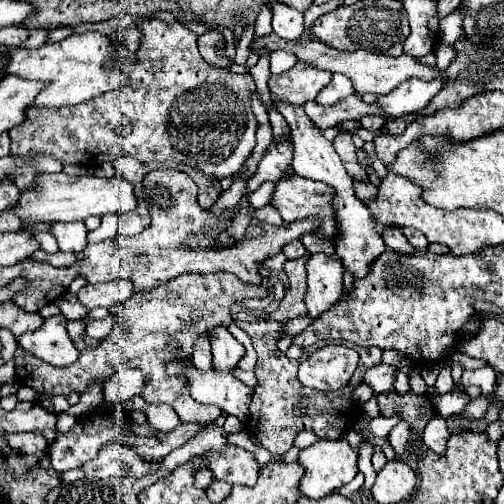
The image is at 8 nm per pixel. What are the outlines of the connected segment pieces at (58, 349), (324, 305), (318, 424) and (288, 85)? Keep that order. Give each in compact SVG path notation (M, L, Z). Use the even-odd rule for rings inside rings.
M60 313L54 317L48 317L44 325L34 331L26 333L18 339L18 343L36 355L38 359L62 367L62 365L72 365L78 359L78 349L74 347L68 331L66 331L68 319Z
M316 253L306 263L308 269L308 291L306 291L306 307L310 317L318 317L320 313L328 311L342 295L344 283L344 267L342 259L334 255Z
M274 319L256 321L256 323L246 323L246 321L236 321L236 323L240 325L240 329L244 329L252 337L252 345L258 353L258 361L256 361L258 385L254 387L254 393L252 393L250 419L246 421L244 429L250 431L274 455L284 455L292 447L300 431L312 431L320 439L342 437L342 433L360 417L360 407L352 401L352 391L362 383L366 369L382 363L382 349L354 347L360 353L360 363L348 387L344 387L344 391L338 391L338 393L322 393L322 391L304 387L296 377L300 363L288 359L278 349L278 341L284 333L284 323L278 323Z
M296 63L286 73L270 77L268 89L270 95L280 99L282 103L298 107L306 101L312 101L318 91L326 87L326 83L330 83L330 73L318 71L314 67L302 67L302 63Z

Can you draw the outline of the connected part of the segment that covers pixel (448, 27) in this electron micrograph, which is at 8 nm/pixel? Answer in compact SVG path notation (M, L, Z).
M462 7L454 9L450 15L446 15L442 21L440 21L440 41L444 41L446 45L452 45L456 39L462 37L464 29L462 29Z

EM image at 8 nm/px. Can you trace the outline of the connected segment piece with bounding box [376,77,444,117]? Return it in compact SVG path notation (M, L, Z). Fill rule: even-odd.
M436 77L432 81L424 79L406 79L388 95L382 95L376 103L382 107L390 117L402 117L406 113L422 111L430 99L444 87L442 79Z

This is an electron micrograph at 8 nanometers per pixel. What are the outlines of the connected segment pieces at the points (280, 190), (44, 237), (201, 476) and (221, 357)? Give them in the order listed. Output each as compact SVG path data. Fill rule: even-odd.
M292 175L292 177L282 177L276 183L276 191L274 191L274 197L272 197L270 203L278 209L282 219L288 221L288 223L314 217L320 223L318 229L314 231L314 235L318 239L324 239L324 241L334 241L338 231L336 231L336 215L334 215L334 209L332 209L332 199L334 199L334 189L330 185Z
M38 233L38 243L40 243L42 251L46 251L46 253L56 253L58 251L56 239L50 233Z
M196 469L196 487L202 487L202 489L208 489L210 483L214 481L214 473L210 469Z
M214 327L210 331L210 341L214 353L212 367L216 371L232 371L236 363L244 357L244 345L238 343L226 327Z

